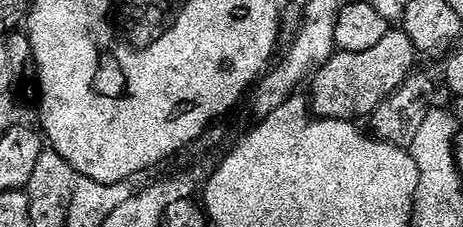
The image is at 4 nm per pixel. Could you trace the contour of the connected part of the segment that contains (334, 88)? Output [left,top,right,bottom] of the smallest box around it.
[306,28,418,120]

